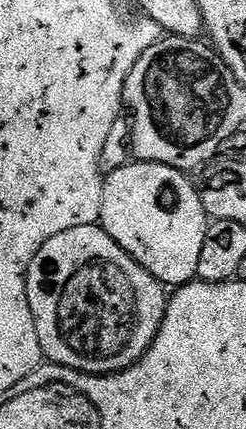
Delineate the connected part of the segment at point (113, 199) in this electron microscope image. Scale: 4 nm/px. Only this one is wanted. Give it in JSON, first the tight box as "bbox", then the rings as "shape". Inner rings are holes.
{"bbox":[101,161,209,289],"shape":[[[128,161],[124,167],[110,172],[103,180],[101,217],[103,231],[141,265],[151,276],[162,283],[164,288],[178,289],[192,282],[197,276],[197,261],[201,261],[201,245],[205,245],[205,233],[209,220],[201,205],[198,186],[190,183],[182,171],[160,163]]]}

